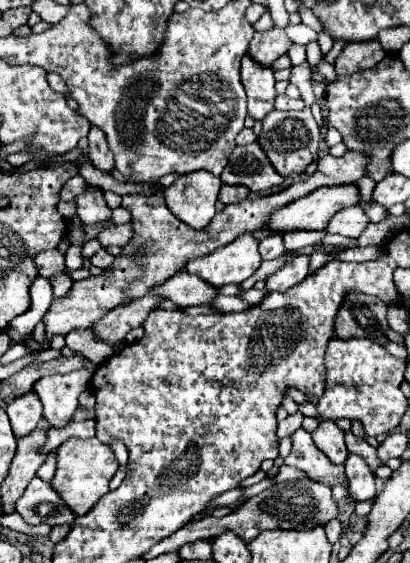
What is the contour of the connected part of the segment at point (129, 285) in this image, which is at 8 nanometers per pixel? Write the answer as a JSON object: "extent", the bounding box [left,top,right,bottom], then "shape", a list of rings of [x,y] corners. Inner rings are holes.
{"extent":[21,151,369,353],"shape":[[[347,151],[341,157],[323,155],[319,159],[317,171],[311,177],[301,179],[301,181],[289,185],[287,189],[283,189],[279,193],[265,195],[265,197],[255,197],[255,199],[245,199],[245,201],[227,205],[221,213],[217,213],[213,217],[211,225],[207,225],[203,231],[191,229],[189,225],[179,221],[167,209],[161,191],[153,193],[153,195],[129,194],[122,196],[121,205],[131,213],[131,223],[133,223],[131,241],[121,249],[121,253],[115,257],[115,261],[101,275],[91,275],[87,279],[73,281],[73,287],[69,289],[69,293],[51,303],[49,311],[43,317],[45,341],[39,343],[31,335],[27,335],[27,337],[21,339],[21,343],[27,345],[31,349],[31,353],[35,353],[35,351],[47,349],[55,335],[63,335],[65,337],[73,329],[91,329],[113,307],[125,305],[125,303],[129,303],[133,299],[143,297],[149,289],[153,289],[155,285],[165,283],[169,277],[173,277],[175,273],[185,269],[185,265],[191,259],[209,255],[217,247],[223,247],[223,245],[235,241],[235,237],[239,237],[243,233],[257,231],[259,227],[263,227],[269,221],[269,217],[273,215],[275,209],[279,209],[279,207],[283,207],[283,205],[287,205],[287,203],[291,203],[291,201],[295,201],[299,197],[305,197],[307,193],[311,193],[311,191],[315,191],[319,187],[357,183],[365,175],[365,165],[367,163],[369,161],[361,153],[349,153]]]}

